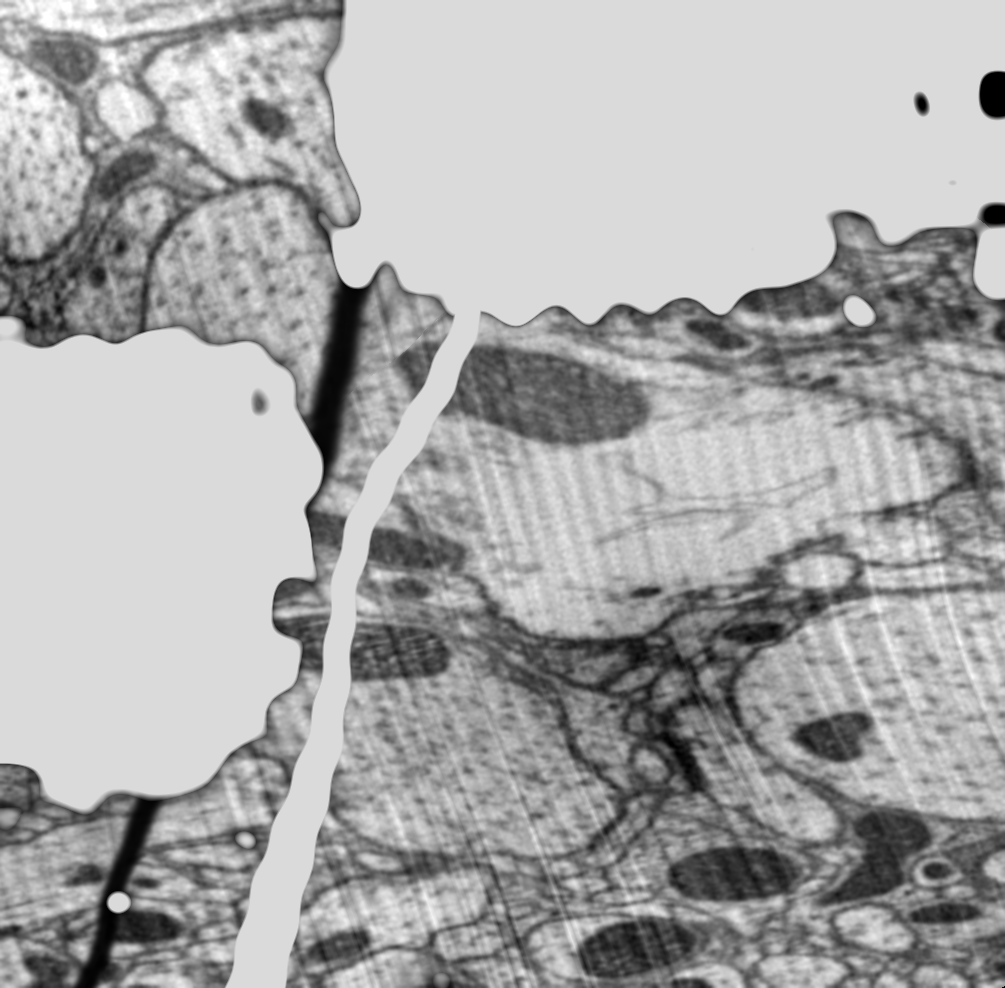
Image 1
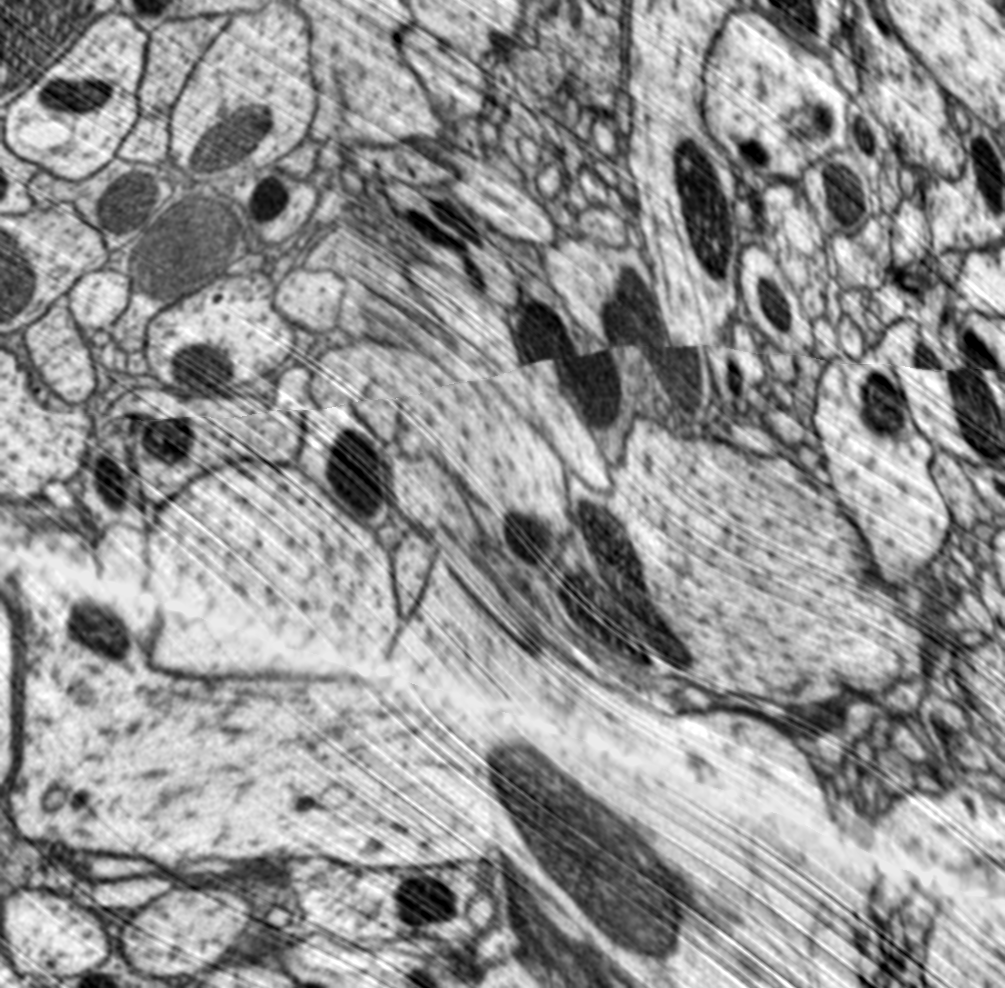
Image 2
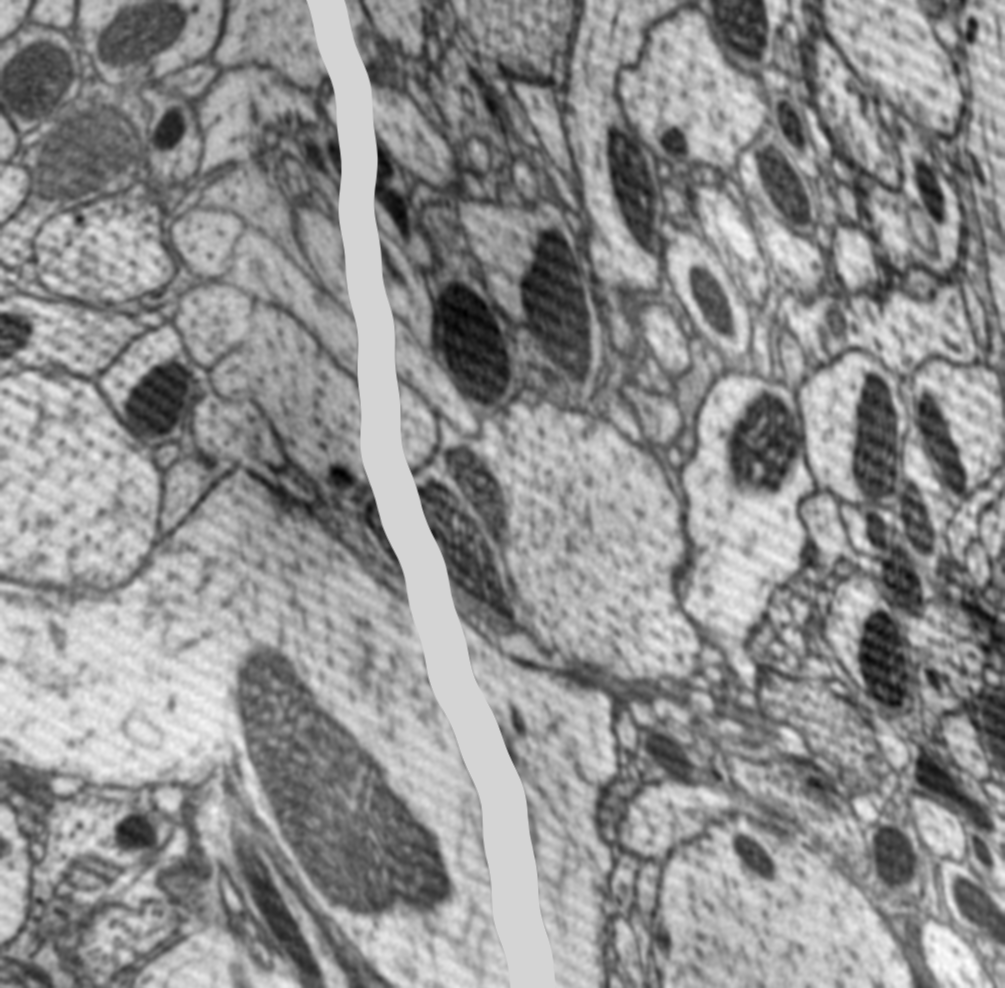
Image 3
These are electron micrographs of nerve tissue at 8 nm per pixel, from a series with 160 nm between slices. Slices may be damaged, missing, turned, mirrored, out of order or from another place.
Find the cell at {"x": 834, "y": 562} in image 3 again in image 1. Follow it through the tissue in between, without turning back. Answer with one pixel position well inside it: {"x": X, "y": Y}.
{"x": 486, "y": 939}

